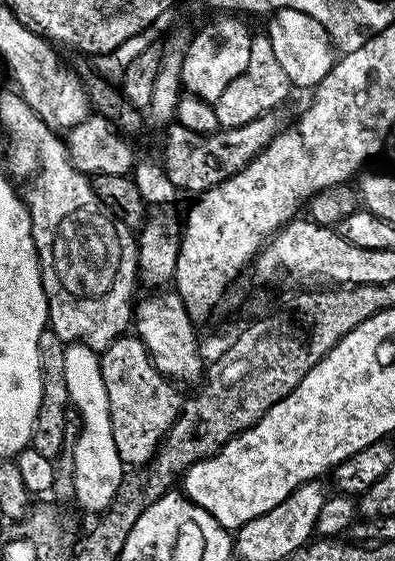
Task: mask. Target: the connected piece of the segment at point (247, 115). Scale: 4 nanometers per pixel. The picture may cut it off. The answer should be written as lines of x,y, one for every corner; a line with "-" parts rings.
251,35
248,66
236,78
232,78
224,94
220,94
220,98
212,102
216,110
216,122
219,129
245,126
246,123
263,116
268,110
285,105
286,95
289,92
292,92
290,79
280,67
280,61
276,59
269,35

